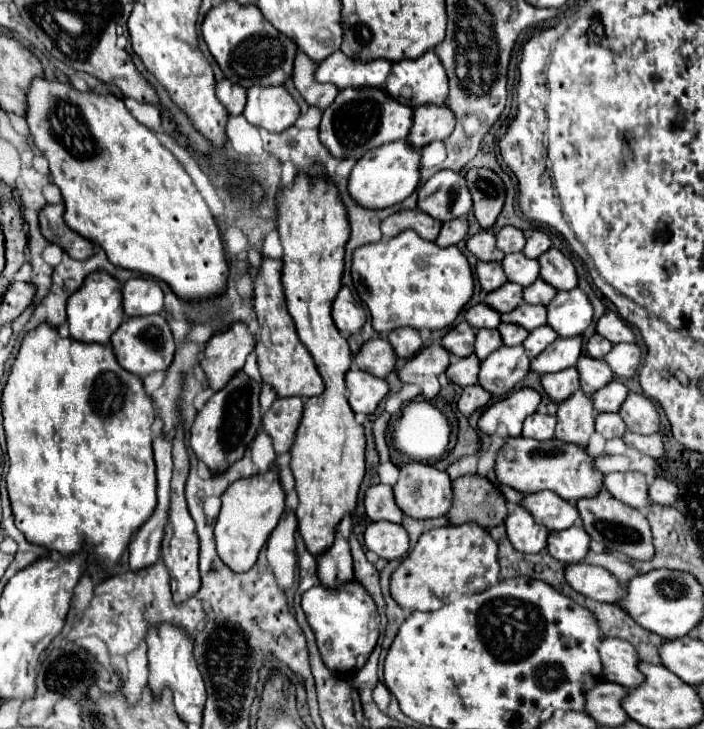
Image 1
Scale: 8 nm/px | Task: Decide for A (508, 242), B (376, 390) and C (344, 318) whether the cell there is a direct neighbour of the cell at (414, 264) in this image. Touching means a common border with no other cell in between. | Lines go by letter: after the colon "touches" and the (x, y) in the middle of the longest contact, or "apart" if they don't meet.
A: apart
B: apart
C: touches (366, 310)

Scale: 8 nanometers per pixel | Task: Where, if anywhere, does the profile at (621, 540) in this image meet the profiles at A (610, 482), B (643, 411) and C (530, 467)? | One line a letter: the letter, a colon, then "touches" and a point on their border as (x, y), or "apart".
A: touches (622, 501)
B: apart
C: touches (591, 496)

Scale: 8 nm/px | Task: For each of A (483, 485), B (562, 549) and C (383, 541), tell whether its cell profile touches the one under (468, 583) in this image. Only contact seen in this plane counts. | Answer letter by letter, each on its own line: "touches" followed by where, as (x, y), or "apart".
A: touches (468, 522)
B: apart
C: touches (405, 554)

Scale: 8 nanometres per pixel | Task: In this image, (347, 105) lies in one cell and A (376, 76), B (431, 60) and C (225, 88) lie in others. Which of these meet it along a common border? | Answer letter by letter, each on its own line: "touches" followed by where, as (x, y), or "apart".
A: touches (362, 87)
B: touches (396, 99)
C: apart

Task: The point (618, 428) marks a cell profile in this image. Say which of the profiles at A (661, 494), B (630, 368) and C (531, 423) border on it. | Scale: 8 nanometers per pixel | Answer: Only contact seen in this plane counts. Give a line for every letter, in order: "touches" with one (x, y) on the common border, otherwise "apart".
A: apart
B: apart
C: apart

